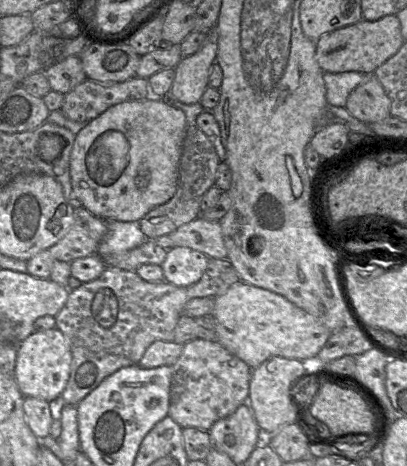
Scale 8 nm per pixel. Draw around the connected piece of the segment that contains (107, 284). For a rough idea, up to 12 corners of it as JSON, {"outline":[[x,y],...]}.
{"outline":[[227,258],[177,287],[107,266],[55,316],[72,353],[60,403],[174,341],[189,300],[239,281]]}

